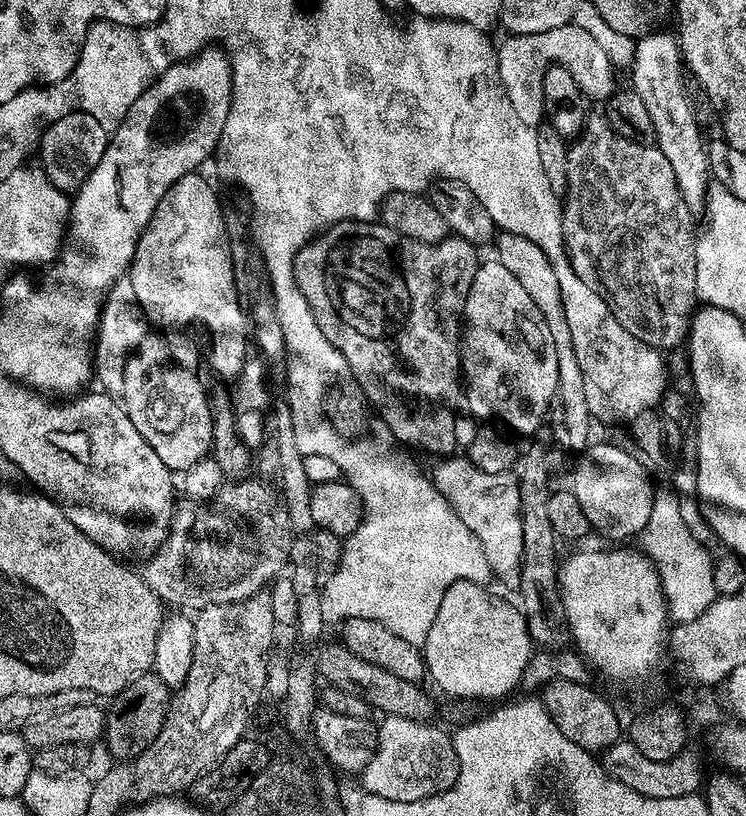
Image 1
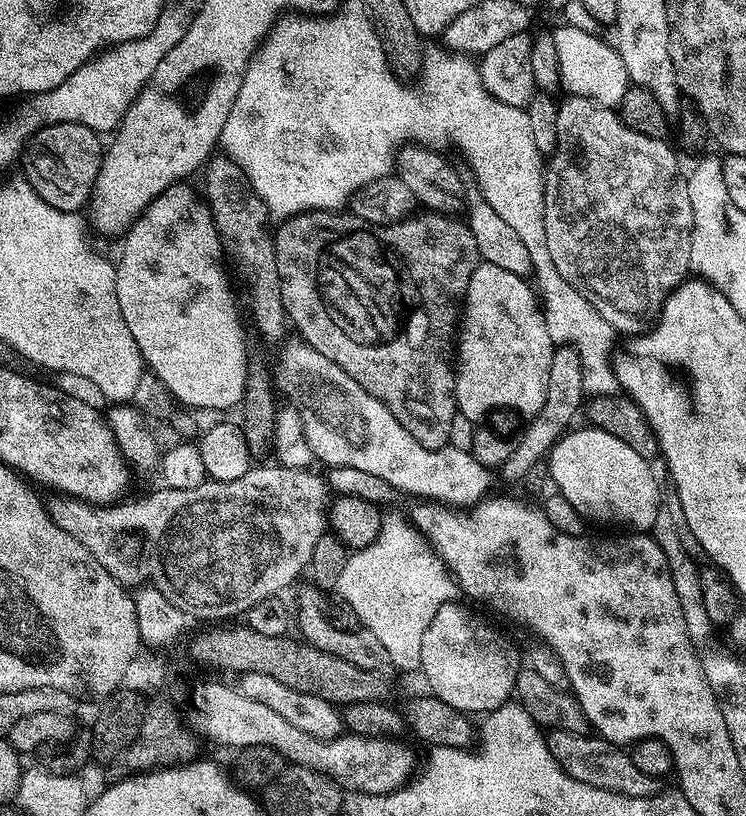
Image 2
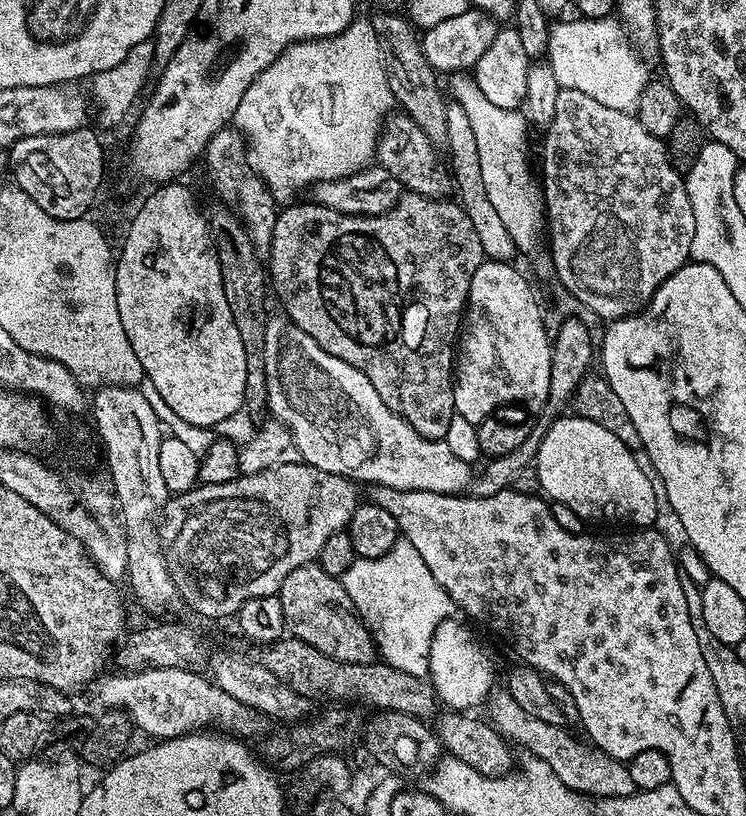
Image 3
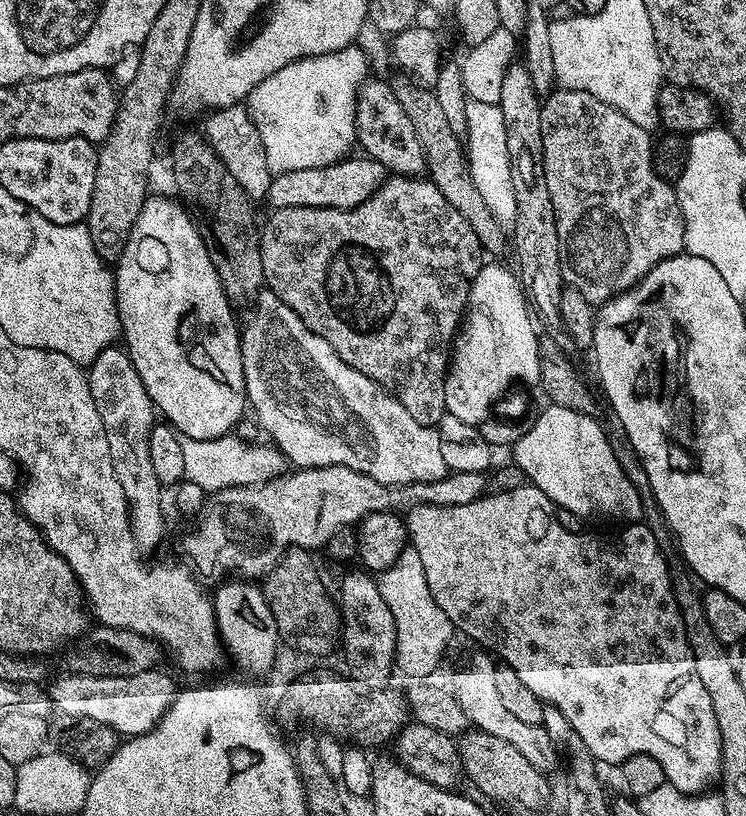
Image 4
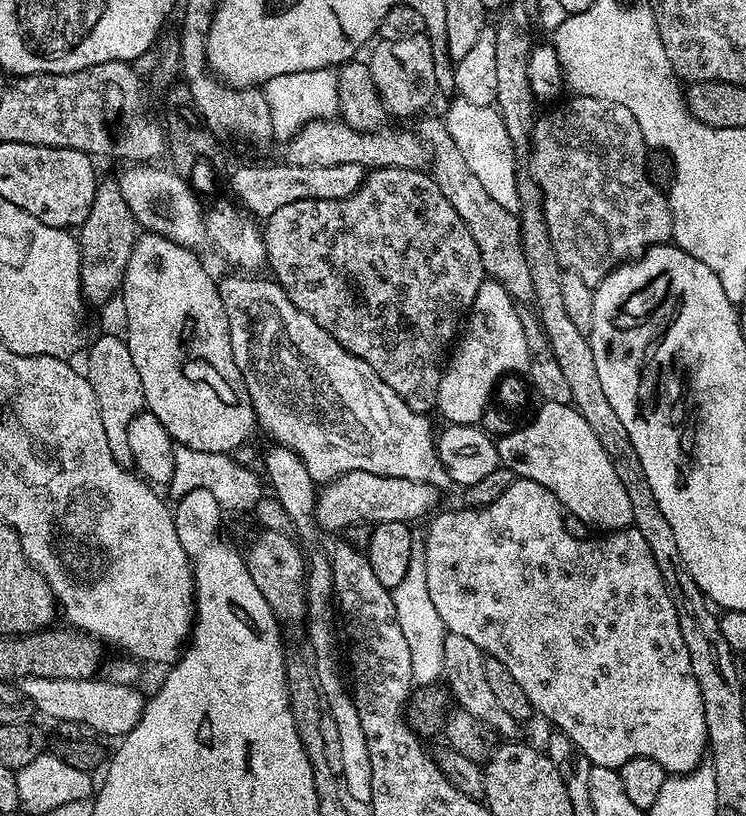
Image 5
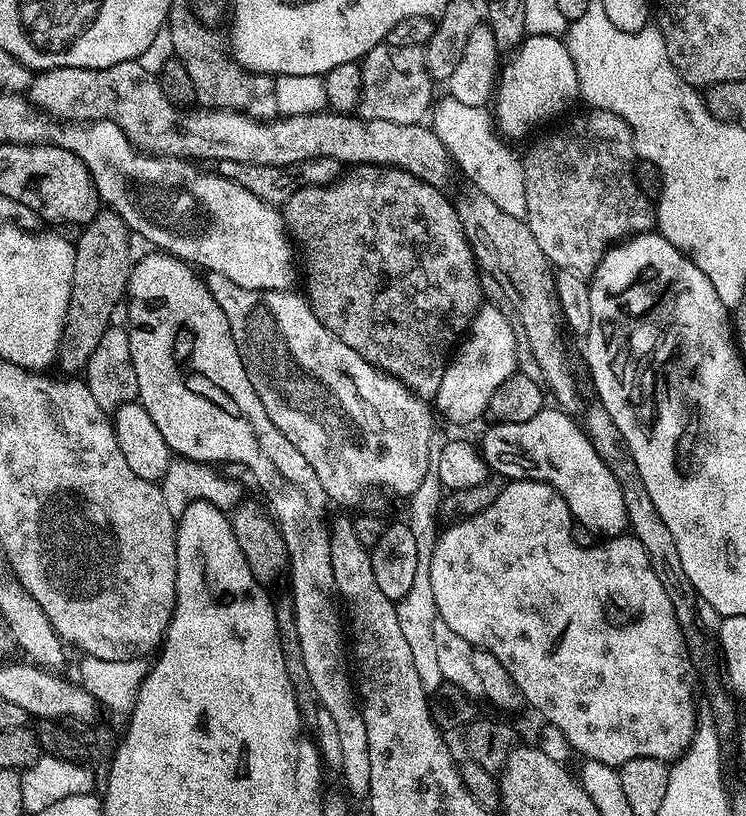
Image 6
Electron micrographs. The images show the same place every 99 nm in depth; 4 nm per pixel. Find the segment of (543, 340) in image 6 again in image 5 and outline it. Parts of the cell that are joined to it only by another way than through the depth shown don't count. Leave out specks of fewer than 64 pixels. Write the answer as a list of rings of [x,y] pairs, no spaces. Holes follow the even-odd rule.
[[[428,116],[418,127],[418,135],[428,148],[430,157],[430,175],[432,181],[442,190],[446,202],[454,206],[458,218],[466,222],[466,230],[470,230],[470,238],[474,238],[474,246],[478,246],[478,254],[482,254],[482,266],[485,273],[506,289],[517,302],[528,302],[533,299],[533,288],[530,269],[523,254],[522,234],[520,233],[520,217],[517,213],[506,210],[482,187],[474,170],[470,170],[466,158],[462,158],[462,150],[458,150],[458,142],[450,138],[450,130],[443,119]]]

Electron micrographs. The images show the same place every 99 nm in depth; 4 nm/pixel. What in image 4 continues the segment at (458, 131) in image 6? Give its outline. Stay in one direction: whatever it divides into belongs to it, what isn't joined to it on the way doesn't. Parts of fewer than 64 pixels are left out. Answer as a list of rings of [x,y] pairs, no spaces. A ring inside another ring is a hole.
[[[469,100],[466,106],[466,118],[468,119],[467,147],[480,148],[480,168],[478,166],[472,168],[474,186],[478,186],[478,194],[482,194],[482,198],[490,206],[490,210],[500,224],[512,226],[515,222],[516,206],[503,116],[495,104]]]

